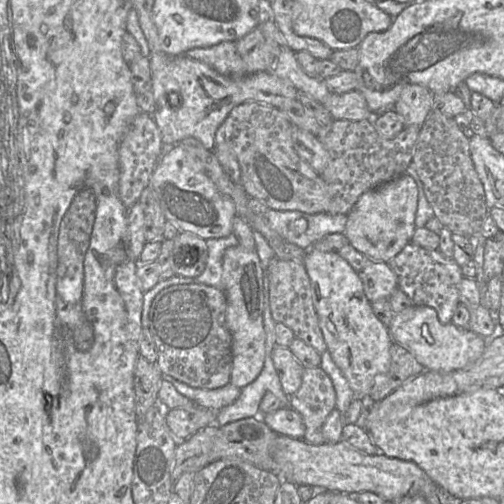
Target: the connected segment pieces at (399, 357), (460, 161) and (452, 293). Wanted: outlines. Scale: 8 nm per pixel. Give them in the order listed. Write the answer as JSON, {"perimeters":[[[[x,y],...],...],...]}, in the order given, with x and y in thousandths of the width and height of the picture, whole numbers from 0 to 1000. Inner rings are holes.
{"perimeters":[[[[780,681],[774,690],[776,720],[768,740],[746,748],[734,782],[724,792],[746,798],[774,784],[808,754],[843,736],[843,730],[802,688]]],[[[857,218],[841,244],[831,252],[819,313],[806,341],[823,359],[835,359],[841,385],[859,415],[861,433],[899,462],[925,470],[948,466],[958,438],[970,429],[960,371],[942,337],[933,306],[931,282],[933,268],[923,262],[901,234]]],[[[812,482],[766,522],[788,548],[788,569],[815,593],[819,605],[855,609],[865,615],[875,641],[895,641],[913,603],[909,565],[921,552],[915,530],[899,512],[881,508],[871,496],[847,496]]]]}

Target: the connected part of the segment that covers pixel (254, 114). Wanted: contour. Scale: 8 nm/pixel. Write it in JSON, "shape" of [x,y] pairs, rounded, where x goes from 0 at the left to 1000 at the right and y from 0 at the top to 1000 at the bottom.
{"shape":[[[488,202],[456,220],[431,256],[427,278],[468,313],[478,337],[474,367],[494,391],[540,417],[649,423],[657,403],[651,369],[587,304],[579,262],[581,248],[556,216]]]}

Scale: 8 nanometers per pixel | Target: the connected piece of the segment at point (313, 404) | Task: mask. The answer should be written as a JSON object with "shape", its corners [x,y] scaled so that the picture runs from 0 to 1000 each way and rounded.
{"shape":[[[635,726],[603,730],[597,766],[573,796],[573,808],[601,829],[603,875],[623,883],[645,877],[639,847],[665,804],[667,780],[651,742]]]}

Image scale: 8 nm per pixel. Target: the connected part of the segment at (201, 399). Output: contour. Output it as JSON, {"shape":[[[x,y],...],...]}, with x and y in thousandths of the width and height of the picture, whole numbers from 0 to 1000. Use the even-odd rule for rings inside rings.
{"shape":[[[323,746],[323,754],[339,758],[355,780],[379,792],[399,810],[437,813],[466,798],[478,780],[474,768],[456,760],[429,772],[403,772],[379,768],[337,746]]]}

